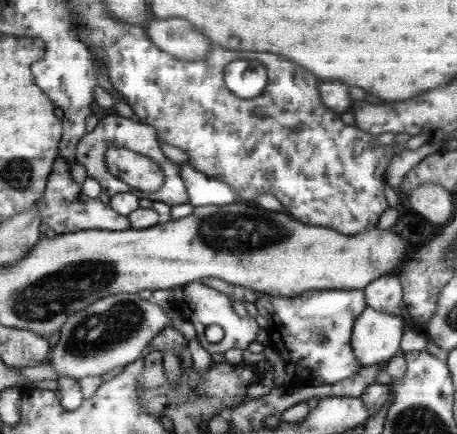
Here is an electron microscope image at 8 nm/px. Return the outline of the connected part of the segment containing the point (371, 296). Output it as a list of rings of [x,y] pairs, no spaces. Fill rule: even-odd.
[[[396,274],[384,275],[363,288],[367,306],[380,312],[398,314],[401,306],[402,293],[399,277]]]

